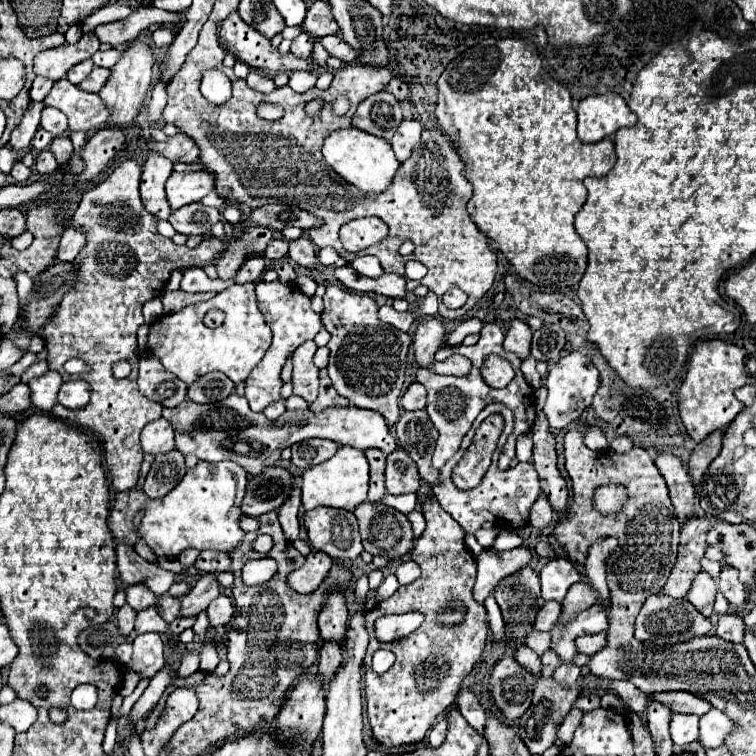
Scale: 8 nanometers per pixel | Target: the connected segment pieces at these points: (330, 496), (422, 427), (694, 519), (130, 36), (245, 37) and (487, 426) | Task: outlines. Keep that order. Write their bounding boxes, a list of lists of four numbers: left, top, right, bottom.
[[301,446,369,510],[395,410,439,486],[663,516,715,598],[95,6,181,46],[219,12,319,72],[451,414,503,490]]

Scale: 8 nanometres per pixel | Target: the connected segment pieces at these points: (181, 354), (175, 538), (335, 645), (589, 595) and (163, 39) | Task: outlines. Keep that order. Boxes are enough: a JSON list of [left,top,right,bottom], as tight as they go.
[[147,284,271,384],[107,462,247,558],[319,640,343,686],[563,582,599,616],[153,26,177,48]]

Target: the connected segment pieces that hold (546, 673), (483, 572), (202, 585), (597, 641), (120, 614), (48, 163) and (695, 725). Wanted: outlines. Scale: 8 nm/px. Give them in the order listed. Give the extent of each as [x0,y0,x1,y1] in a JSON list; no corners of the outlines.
[[541,649,559,678],[473,546,531,602],[181,574,219,618],[575,632,607,656],[117,604,137,636],[35,150,57,176],[669,714,699,744]]

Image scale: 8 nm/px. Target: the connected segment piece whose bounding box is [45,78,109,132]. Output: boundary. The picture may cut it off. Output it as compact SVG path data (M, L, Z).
M61 78L53 84L45 104L65 112L69 118L69 132L91 132L97 126L103 126L109 118L109 110L100 96L79 90L67 78Z

